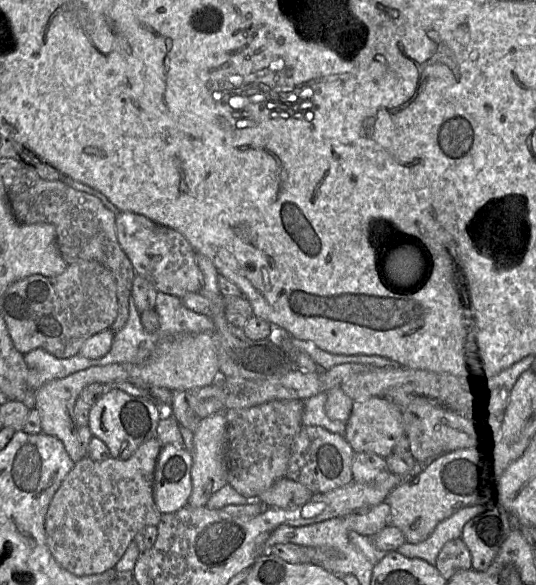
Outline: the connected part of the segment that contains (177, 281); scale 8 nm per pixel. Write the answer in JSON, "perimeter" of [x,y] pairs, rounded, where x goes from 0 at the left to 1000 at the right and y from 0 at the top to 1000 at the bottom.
{"perimeter":[[[244,362],[216,369],[216,395],[254,470],[272,475],[295,499],[340,509],[351,501],[375,497],[377,468],[366,444],[368,431],[338,398]]]}

